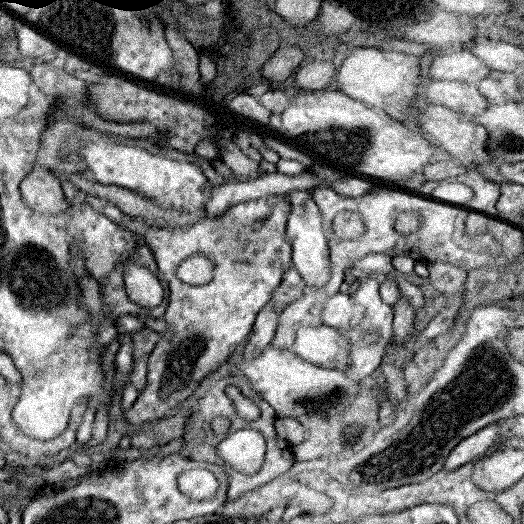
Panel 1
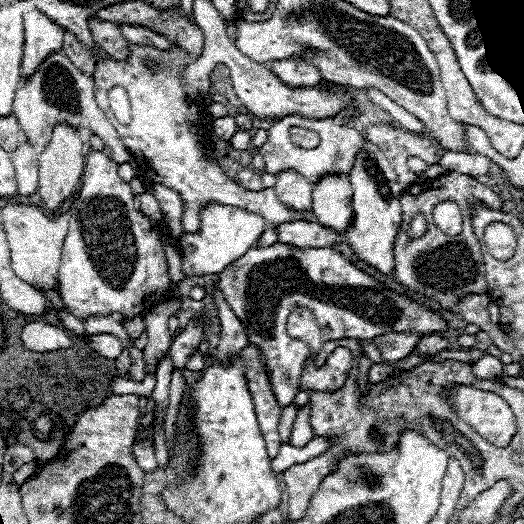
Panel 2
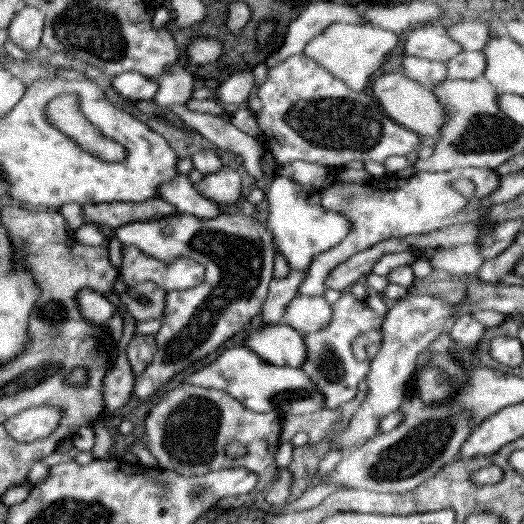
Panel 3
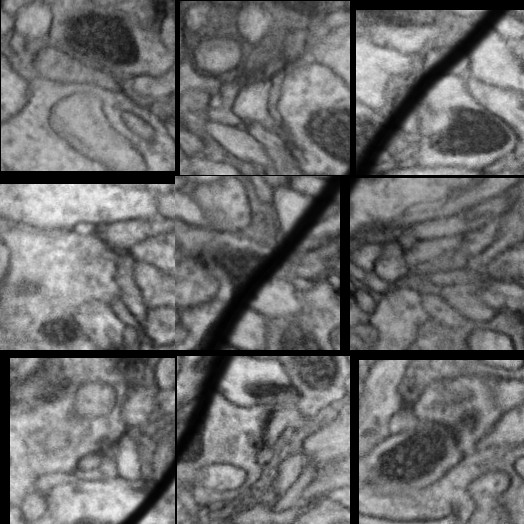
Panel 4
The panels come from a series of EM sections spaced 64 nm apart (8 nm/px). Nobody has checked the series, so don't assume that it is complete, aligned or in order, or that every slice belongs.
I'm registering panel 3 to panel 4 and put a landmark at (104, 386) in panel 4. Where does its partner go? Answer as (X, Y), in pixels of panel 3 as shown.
(81, 368)

